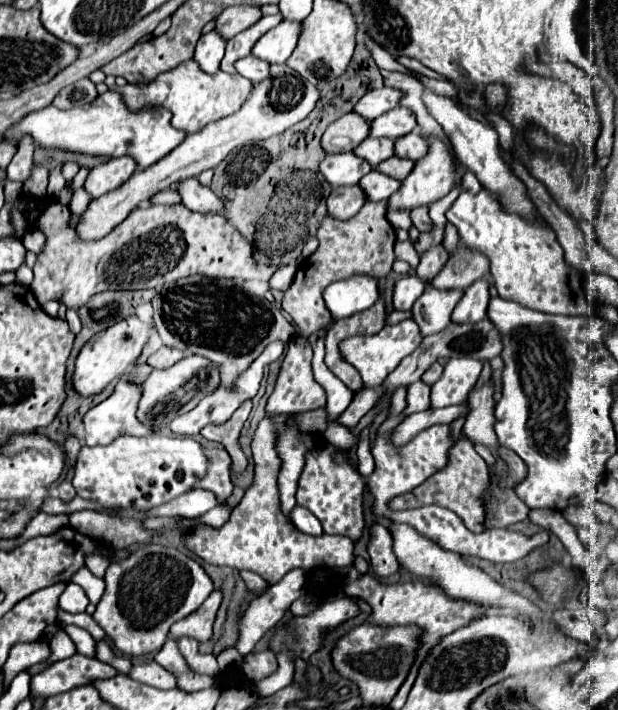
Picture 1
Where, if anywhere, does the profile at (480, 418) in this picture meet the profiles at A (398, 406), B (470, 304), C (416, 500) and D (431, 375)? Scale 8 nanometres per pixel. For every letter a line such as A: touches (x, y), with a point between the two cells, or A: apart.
A: apart
B: apart
C: touches (469, 440)
D: apart

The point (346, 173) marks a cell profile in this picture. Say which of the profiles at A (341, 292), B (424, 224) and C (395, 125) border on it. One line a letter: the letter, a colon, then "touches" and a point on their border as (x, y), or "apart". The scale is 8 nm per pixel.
A: apart
B: apart
C: apart

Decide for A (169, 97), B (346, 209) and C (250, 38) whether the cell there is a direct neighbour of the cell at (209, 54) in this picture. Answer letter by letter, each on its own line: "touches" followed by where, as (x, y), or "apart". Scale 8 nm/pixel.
A: touches (202, 70)
B: apart
C: touches (223, 56)

